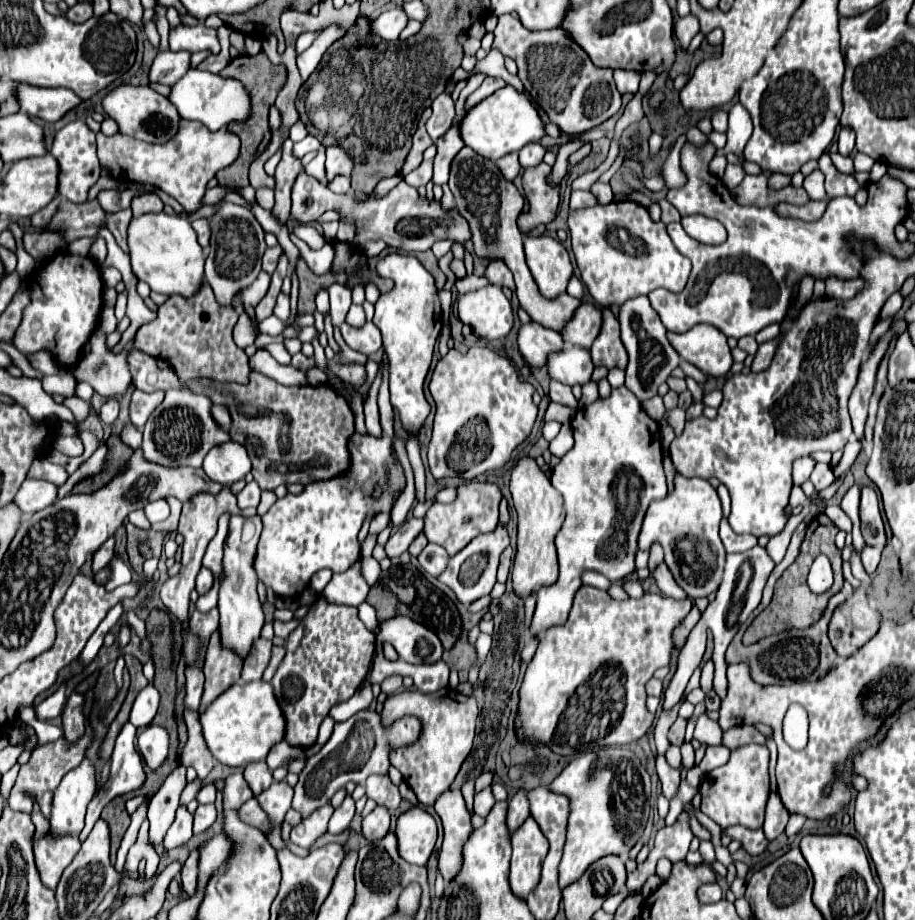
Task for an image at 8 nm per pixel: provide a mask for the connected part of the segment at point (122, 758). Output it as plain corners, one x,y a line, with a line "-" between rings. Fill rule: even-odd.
127,723
117,741
115,741
115,749
111,755
111,771
109,771
109,779
105,781
105,785
101,787
101,791
97,793
97,797
89,803
87,807
87,817
85,817
85,827
79,833
79,841
85,841
87,835
91,833
95,821
101,815
101,809
117,795
125,795
131,791
137,791
143,783
145,783
145,767
143,767
143,757
139,755
139,751
135,749
135,739
137,739
137,729

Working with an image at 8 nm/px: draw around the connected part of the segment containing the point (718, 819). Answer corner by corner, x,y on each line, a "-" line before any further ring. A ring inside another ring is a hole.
745,745
731,751
727,765
713,769
701,781
701,811
721,829
743,825
747,829
763,827
765,803
769,799
769,749
765,745

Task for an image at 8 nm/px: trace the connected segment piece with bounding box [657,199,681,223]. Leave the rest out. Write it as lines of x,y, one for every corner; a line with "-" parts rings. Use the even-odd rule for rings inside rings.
661,199
661,201
657,201
657,203
659,203
659,207
663,209
663,213
661,213
661,221
663,221
663,223
681,221
681,215
673,209
673,205
671,205
667,199

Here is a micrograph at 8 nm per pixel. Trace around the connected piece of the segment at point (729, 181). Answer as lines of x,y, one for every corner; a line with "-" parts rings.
727,165
725,175
723,175
725,187
727,187
729,191
733,191
741,181
743,181
743,167
739,167
739,165

